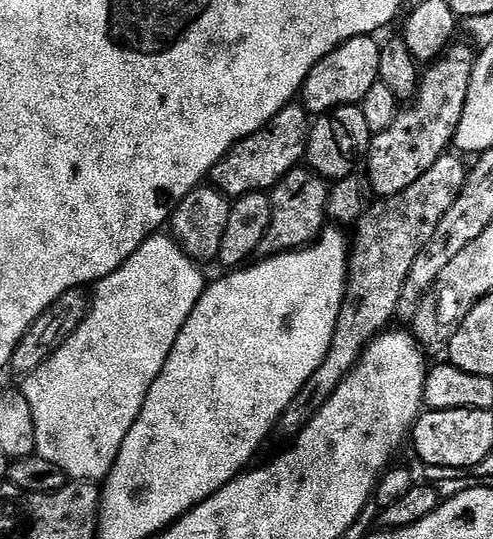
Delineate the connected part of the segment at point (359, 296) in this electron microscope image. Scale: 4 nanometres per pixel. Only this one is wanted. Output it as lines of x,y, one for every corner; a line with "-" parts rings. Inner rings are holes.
444,155
406,190
374,200
374,205
370,204
358,218
352,230
353,237
351,233
349,279
345,283
345,298
335,323
335,335
331,335
331,347
315,375
303,383
299,395
295,395
281,417
279,429
283,432
296,435
307,427
323,403
331,399
335,387
339,387
341,380
356,367
370,341
390,328
389,320
399,310
403,283
407,283
407,275
411,275
411,266
431,235
435,235
439,219
443,219
451,203
459,199
466,172
467,165
459,158

